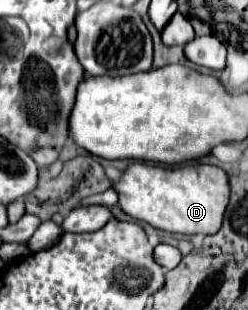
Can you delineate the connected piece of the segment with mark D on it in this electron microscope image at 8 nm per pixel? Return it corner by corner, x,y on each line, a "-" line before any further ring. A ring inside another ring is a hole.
145,162
129,164
119,180
113,182
119,206
125,214
139,222
147,222
159,230
175,234
215,234
229,202
227,174
209,164
187,164
179,168
149,166

